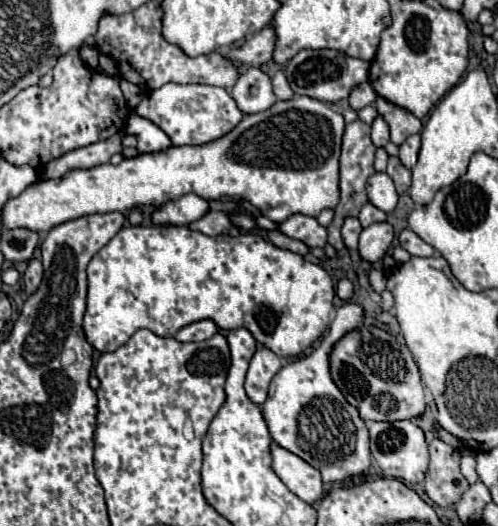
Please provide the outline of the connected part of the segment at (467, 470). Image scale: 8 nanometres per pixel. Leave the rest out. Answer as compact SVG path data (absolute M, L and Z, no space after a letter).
M467 453L461 457L461 473L465 475L465 479L469 483L475 483L479 481L479 475L477 475L477 459L473 453Z

